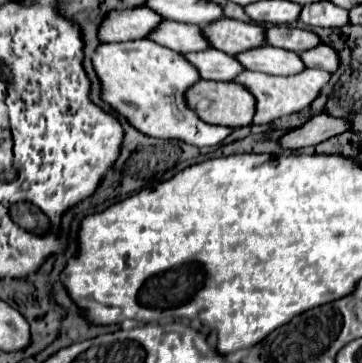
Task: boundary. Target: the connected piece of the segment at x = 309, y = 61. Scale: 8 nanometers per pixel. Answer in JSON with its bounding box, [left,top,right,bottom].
[300,45,338,73]

